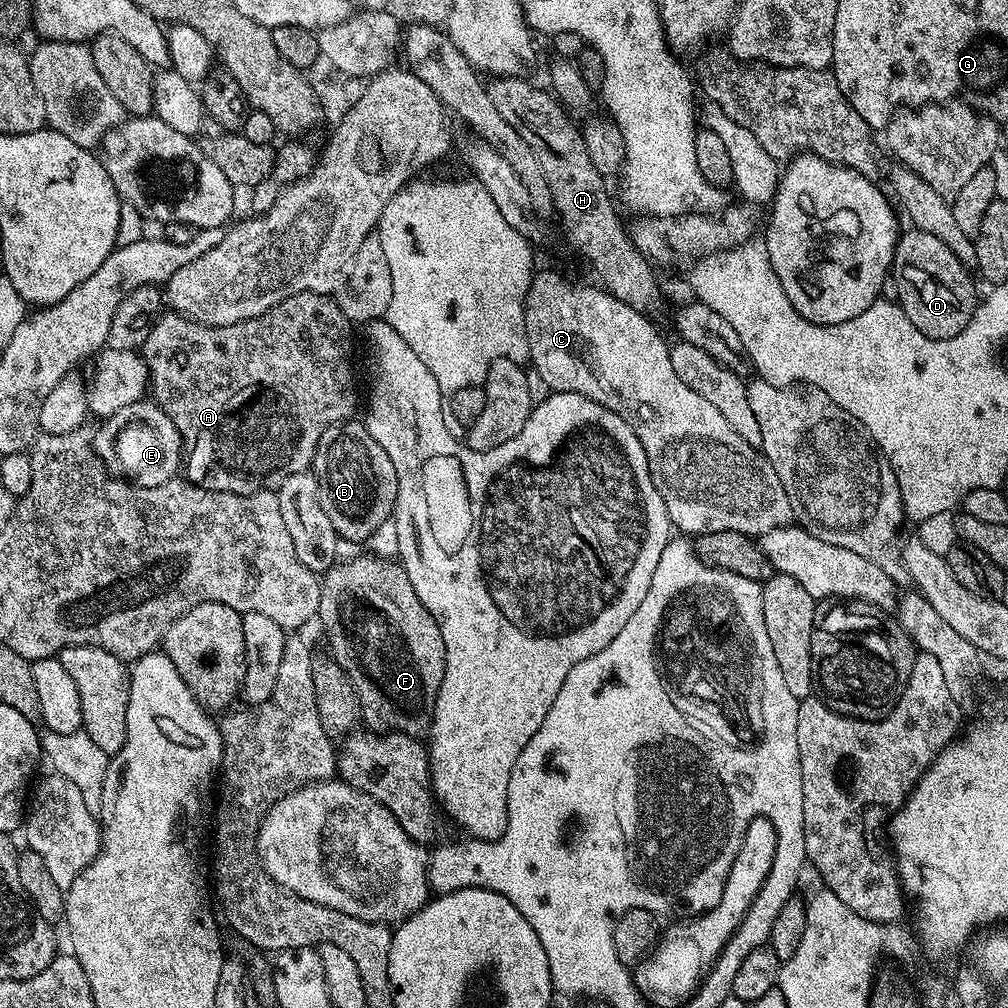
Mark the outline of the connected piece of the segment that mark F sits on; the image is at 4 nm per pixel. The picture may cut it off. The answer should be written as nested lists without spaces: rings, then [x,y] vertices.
[[[375,554],[367,555],[349,564],[337,563],[323,573],[318,620],[328,631],[331,655],[344,667],[350,682],[354,682],[363,723],[377,734],[401,732],[420,738],[432,727],[434,706],[446,670],[446,646],[438,622],[434,622],[430,610],[422,606],[418,594],[414,594],[414,586],[410,586],[404,569]]]

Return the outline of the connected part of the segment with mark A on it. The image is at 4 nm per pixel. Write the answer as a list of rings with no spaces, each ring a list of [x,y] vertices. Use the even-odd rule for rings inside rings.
[[[299,292],[258,314],[249,320],[226,326],[212,326],[198,324],[195,320],[179,314],[161,315],[155,321],[146,338],[142,349],[142,357],[148,368],[148,383],[150,396],[174,422],[174,426],[181,432],[181,438],[186,445],[186,463],[183,465],[183,475],[191,484],[202,486],[206,490],[215,492],[229,492],[239,496],[249,496],[255,492],[270,492],[279,489],[290,474],[307,472],[312,467],[312,459],[318,450],[318,438],[332,424],[342,424],[353,415],[356,408],[356,376],[352,373],[352,331],[353,325],[342,314],[332,296],[323,296],[313,292]]]

